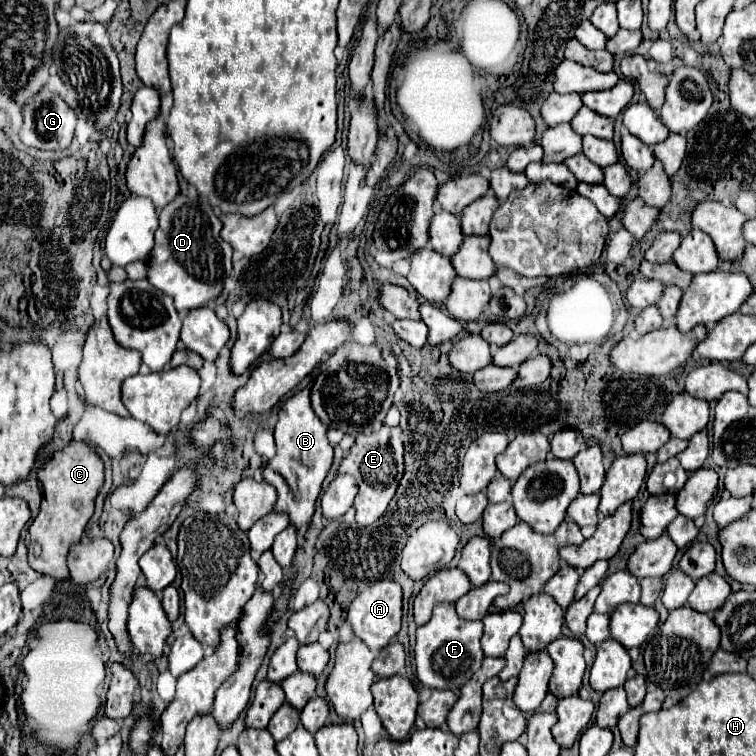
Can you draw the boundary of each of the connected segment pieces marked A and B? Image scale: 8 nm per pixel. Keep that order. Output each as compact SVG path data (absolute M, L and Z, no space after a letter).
M377 580L351 602L347 622L353 626L355 636L361 638L371 650L381 650L401 628L401 586L393 580Z
M309 388L295 392L289 400L283 402L275 426L275 444L277 454L267 462L267 466L261 472L265 474L267 482L283 484L283 490L279 492L279 498L275 502L275 510L287 512L291 522L297 524L299 536L303 536L315 512L315 500L321 492L321 482L325 480L327 470L333 462L333 448L327 440L327 428L311 408Z

